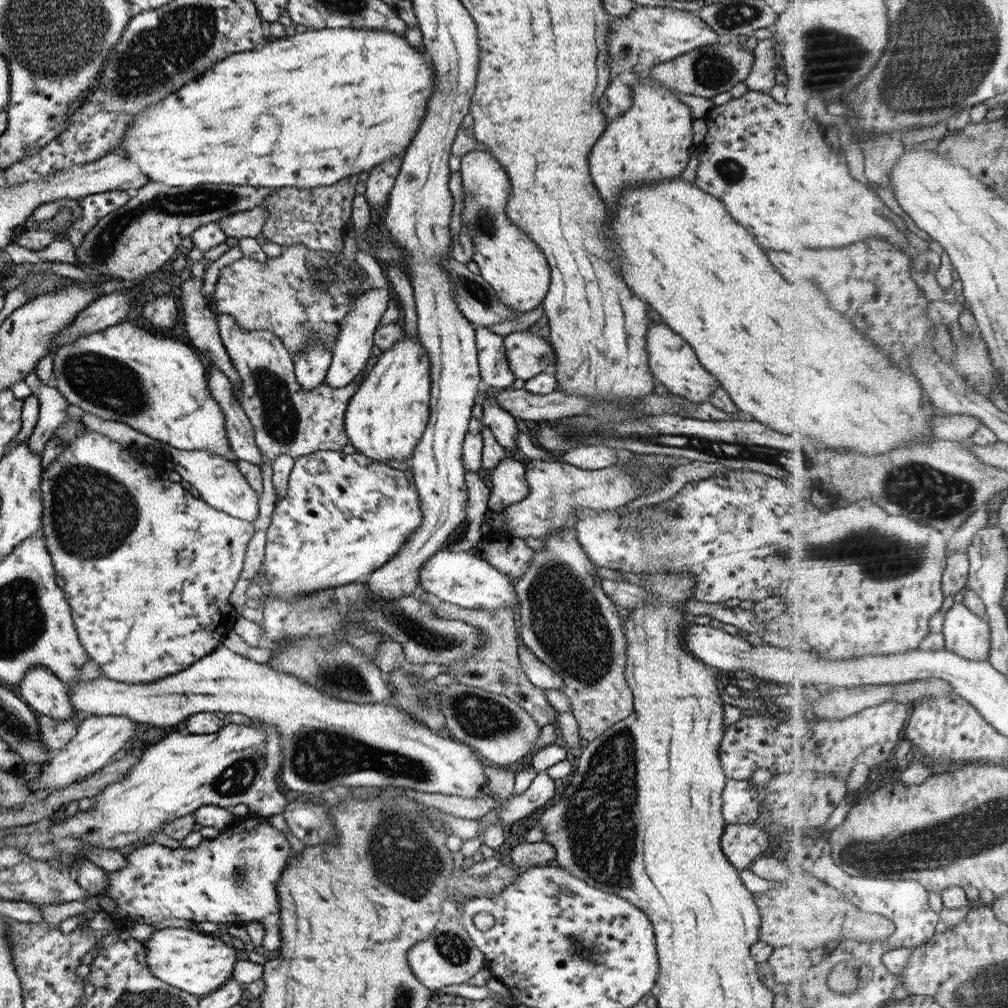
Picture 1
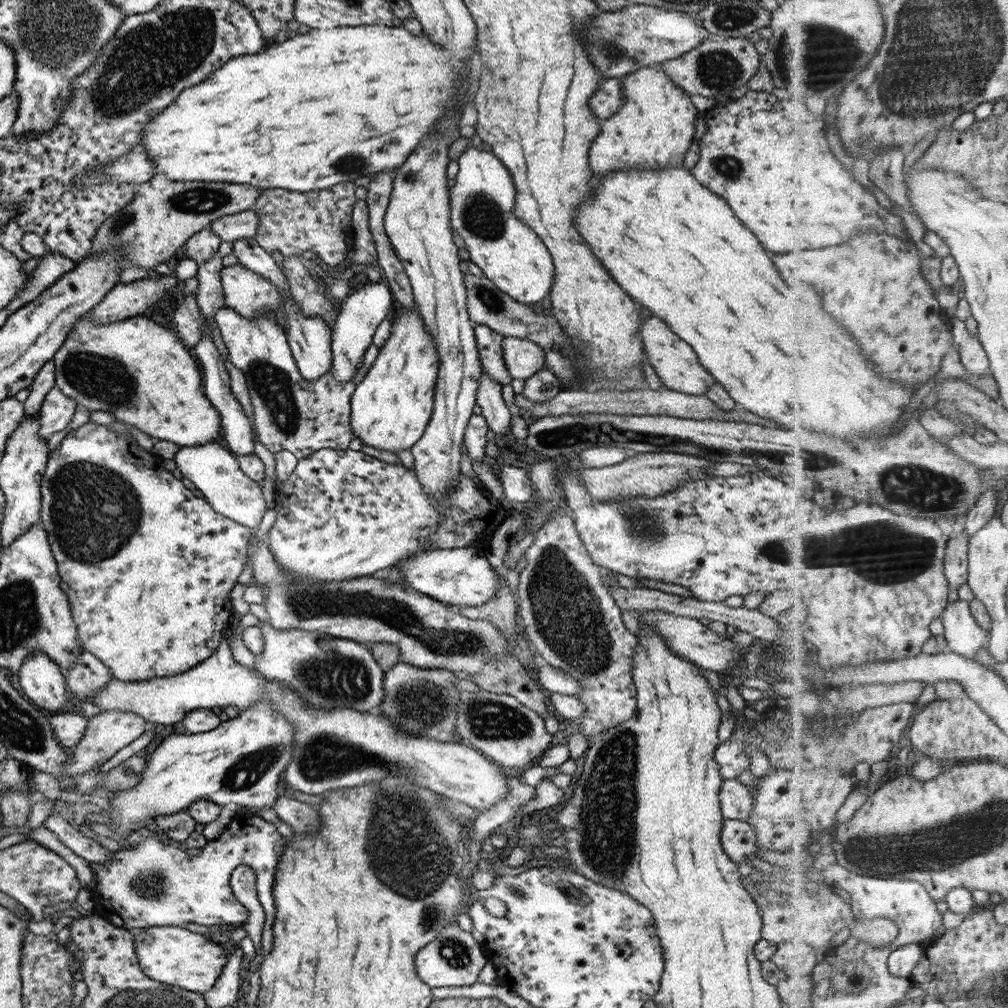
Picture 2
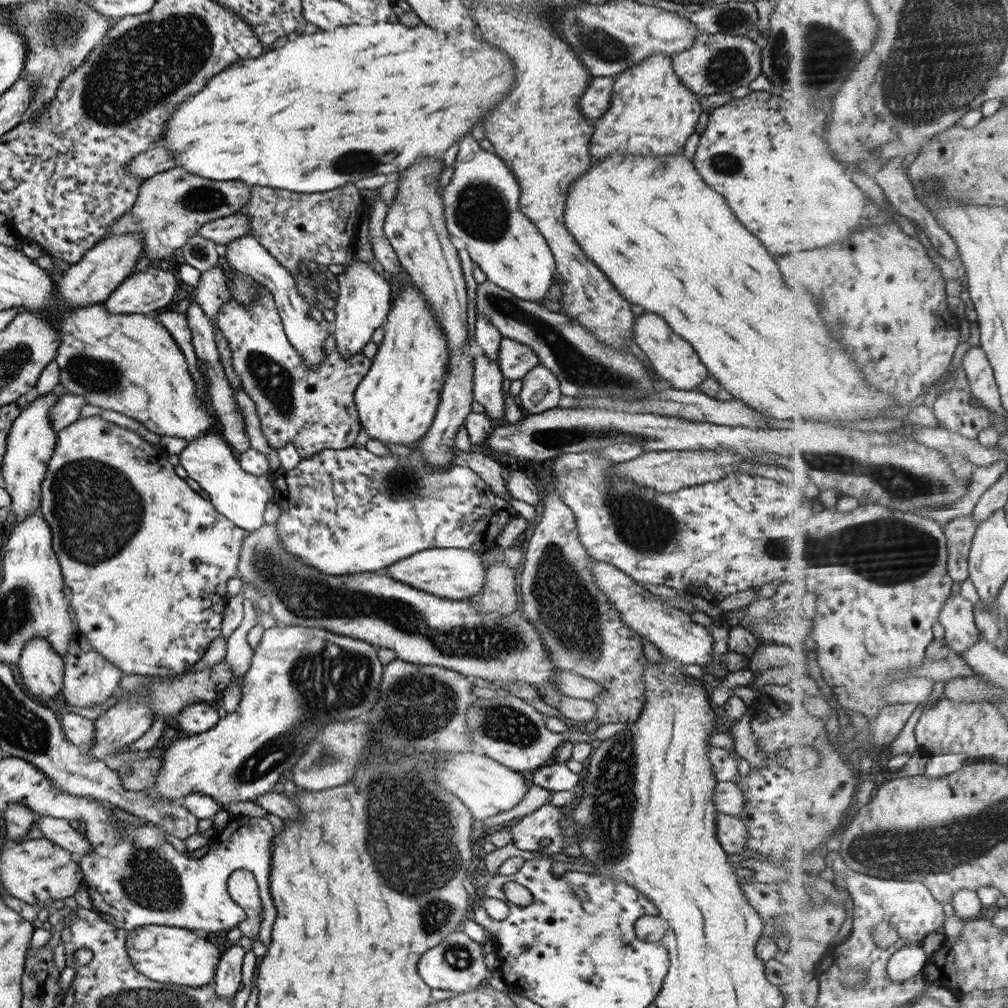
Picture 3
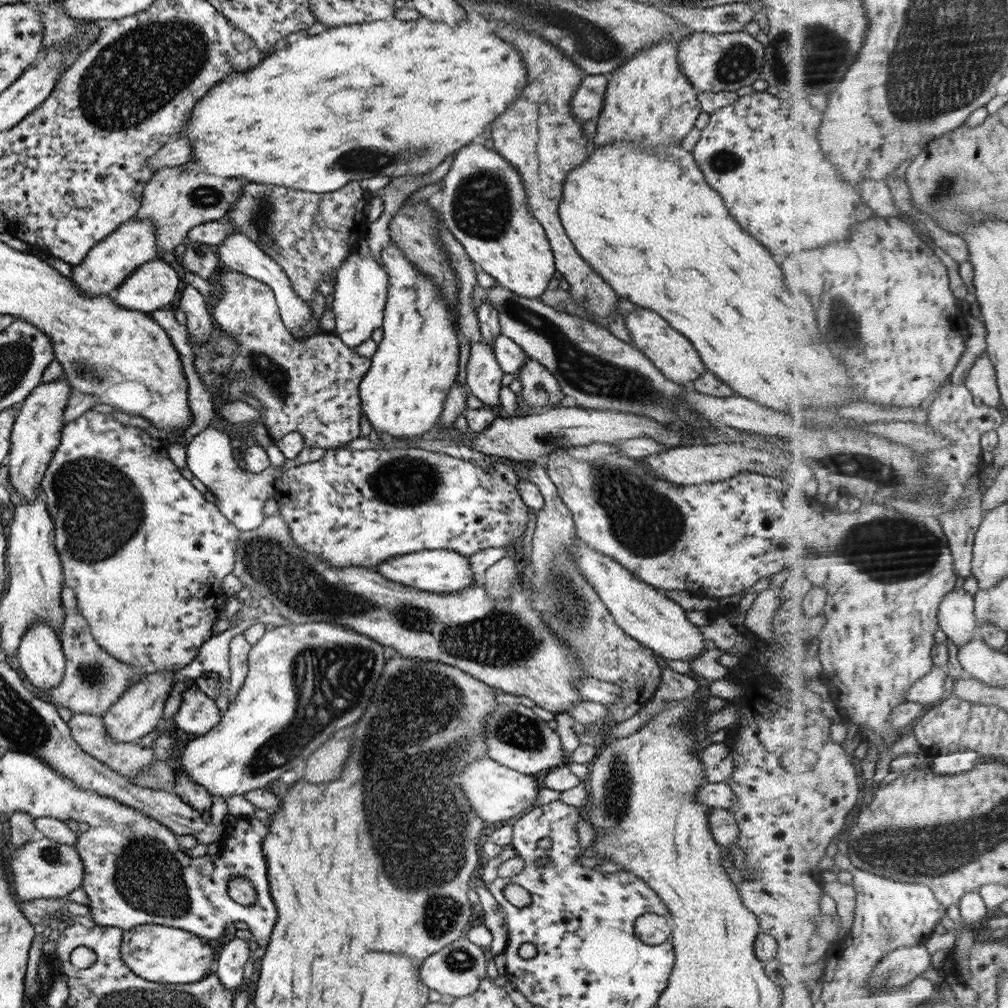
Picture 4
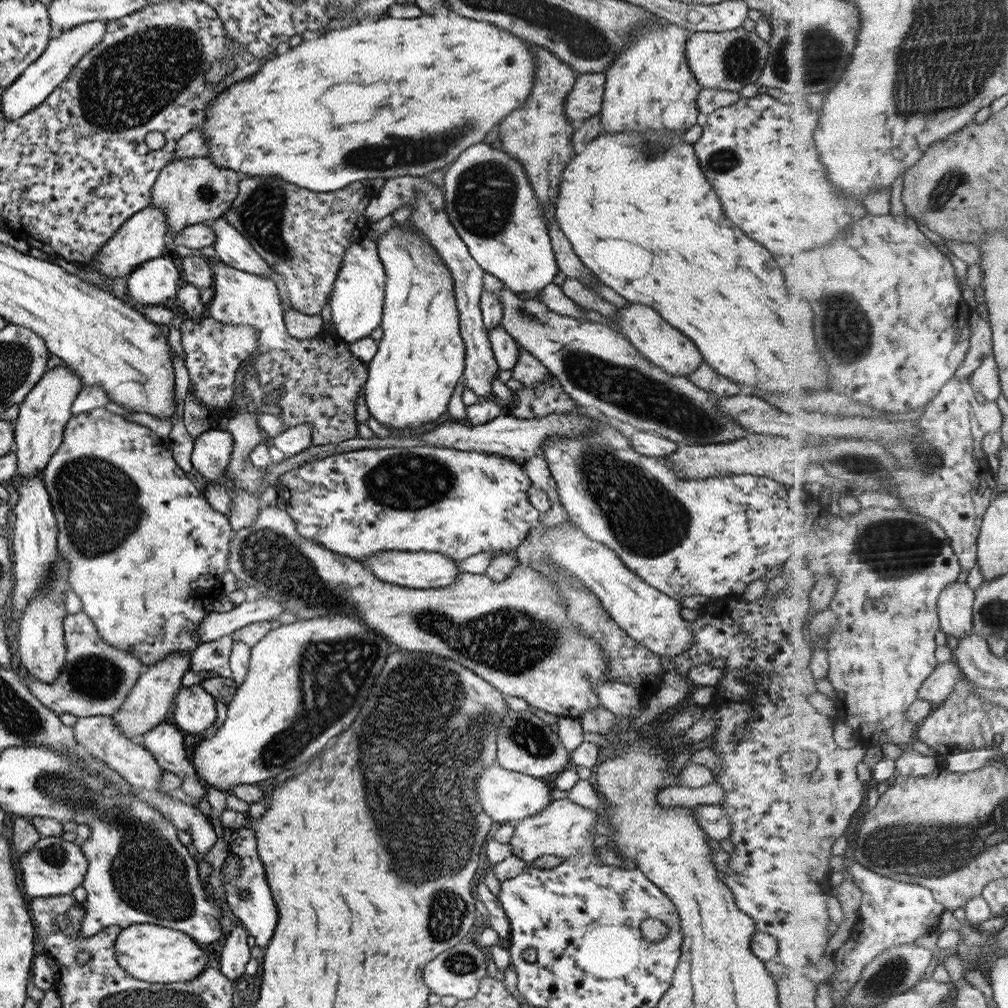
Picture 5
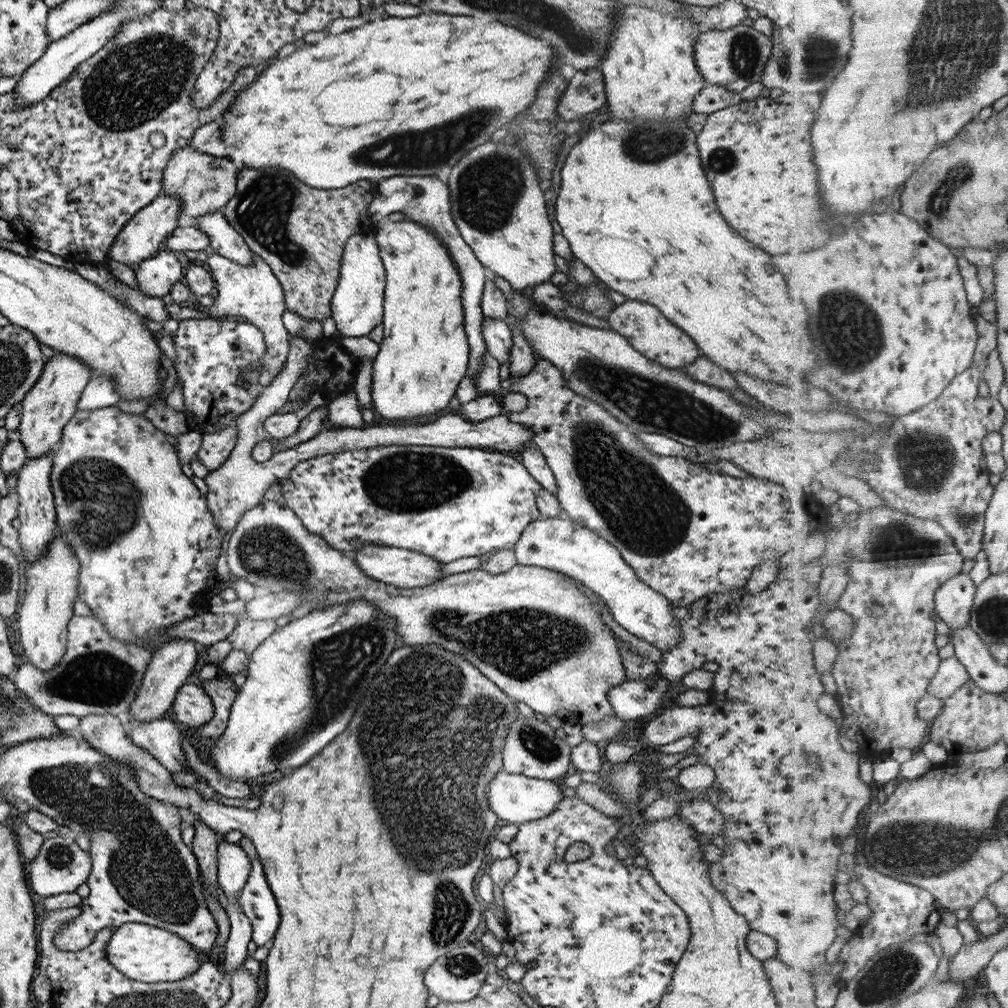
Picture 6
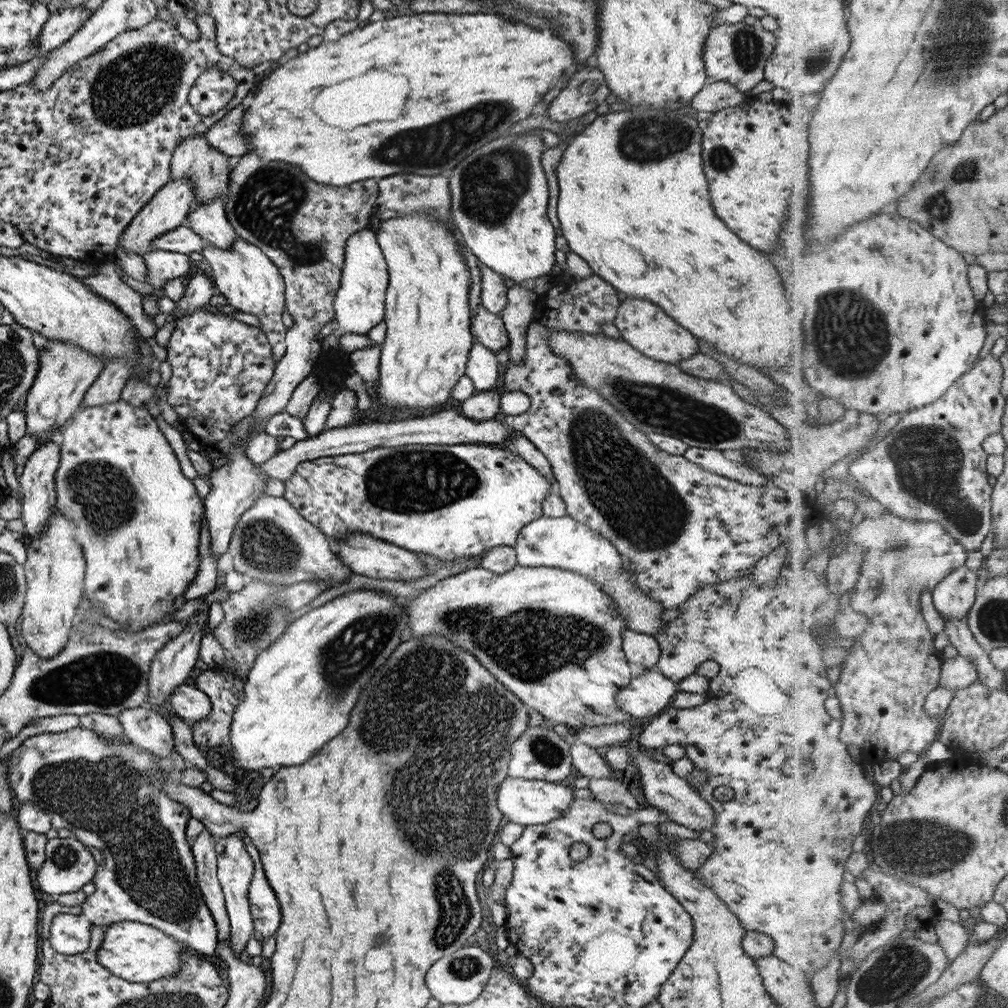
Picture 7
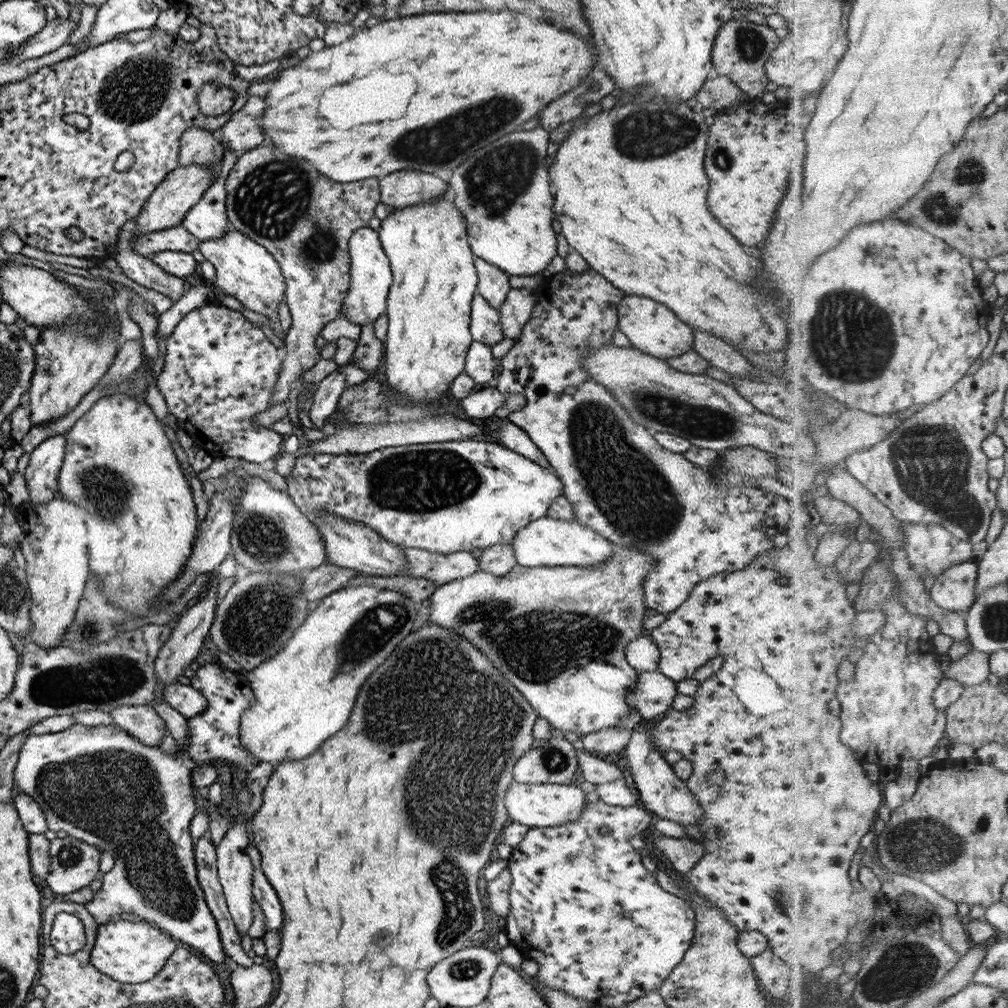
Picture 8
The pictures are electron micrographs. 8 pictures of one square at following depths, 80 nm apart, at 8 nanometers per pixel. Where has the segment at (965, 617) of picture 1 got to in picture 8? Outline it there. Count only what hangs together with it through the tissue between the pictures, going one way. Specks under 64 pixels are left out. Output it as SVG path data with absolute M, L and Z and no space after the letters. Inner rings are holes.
M969 560L943 572L931 589L937 606L966 615L978 599L978 564Z

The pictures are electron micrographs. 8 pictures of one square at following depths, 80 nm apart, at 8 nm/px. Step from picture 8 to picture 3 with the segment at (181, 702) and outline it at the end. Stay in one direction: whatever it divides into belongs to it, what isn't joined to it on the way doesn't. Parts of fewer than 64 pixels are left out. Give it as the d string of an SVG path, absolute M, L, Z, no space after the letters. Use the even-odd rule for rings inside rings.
M193 702L193 704L187 704L181 712L177 713L172 723L189 735L196 735L217 724L219 719L216 710L214 705L207 704L207 702Z

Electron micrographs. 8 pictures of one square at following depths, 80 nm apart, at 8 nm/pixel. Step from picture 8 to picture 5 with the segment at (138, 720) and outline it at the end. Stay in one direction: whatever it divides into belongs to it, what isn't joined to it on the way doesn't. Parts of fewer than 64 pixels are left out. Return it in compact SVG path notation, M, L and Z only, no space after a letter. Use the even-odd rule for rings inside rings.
M161 722L144 732L136 741L151 753L160 769L182 778L177 790L180 795L187 796L189 801L198 802L206 793L205 788L197 781L196 770L185 755L181 735L176 725Z

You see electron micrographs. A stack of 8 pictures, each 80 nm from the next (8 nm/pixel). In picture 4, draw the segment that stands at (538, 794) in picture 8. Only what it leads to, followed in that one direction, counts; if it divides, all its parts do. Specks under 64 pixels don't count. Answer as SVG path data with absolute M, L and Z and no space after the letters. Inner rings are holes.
M488 756L474 758L458 774L460 789L467 797L475 814L488 825L510 823L514 818L526 813L527 806L533 804L539 788L539 782L532 775L524 775L497 764Z

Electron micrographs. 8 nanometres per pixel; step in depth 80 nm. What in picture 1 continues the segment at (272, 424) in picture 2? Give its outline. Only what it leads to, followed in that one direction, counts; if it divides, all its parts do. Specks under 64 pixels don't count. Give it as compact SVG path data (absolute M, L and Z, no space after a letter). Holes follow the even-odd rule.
M216 313L216 325L220 341L233 364L241 385L232 385L232 393L248 416L254 432L254 441L258 451L273 460L278 454L288 454L294 459L320 450L341 451L348 444L343 428L343 415L349 399L355 394L357 384L346 384L341 388L331 388L323 381L312 389L301 389L296 381L292 358L278 336L270 330L255 329L244 331L234 323L232 316Z

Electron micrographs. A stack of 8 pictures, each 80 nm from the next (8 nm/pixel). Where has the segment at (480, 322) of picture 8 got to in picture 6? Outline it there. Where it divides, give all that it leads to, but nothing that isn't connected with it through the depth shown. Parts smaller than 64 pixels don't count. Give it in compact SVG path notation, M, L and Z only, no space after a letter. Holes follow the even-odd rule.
M483 318L481 332L486 352L500 365L509 364L508 356L512 340L509 327L505 321Z

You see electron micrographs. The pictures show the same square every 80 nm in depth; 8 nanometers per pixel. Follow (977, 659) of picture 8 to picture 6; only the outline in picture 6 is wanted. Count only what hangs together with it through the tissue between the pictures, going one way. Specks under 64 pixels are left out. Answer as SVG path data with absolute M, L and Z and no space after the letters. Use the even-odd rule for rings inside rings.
M958 658L945 659L940 664L936 677L931 681L928 694L940 696L941 700L946 700L971 679L971 673Z

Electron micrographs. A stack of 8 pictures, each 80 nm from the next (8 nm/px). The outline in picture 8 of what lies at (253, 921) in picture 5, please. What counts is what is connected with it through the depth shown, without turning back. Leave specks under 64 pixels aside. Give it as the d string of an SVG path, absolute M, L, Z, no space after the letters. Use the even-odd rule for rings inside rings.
M247 846L247 856L253 865L251 875L251 900L255 901L255 908L263 913L263 928L266 932L275 932L281 928L283 911L274 888L267 882L260 867L260 854L253 846Z

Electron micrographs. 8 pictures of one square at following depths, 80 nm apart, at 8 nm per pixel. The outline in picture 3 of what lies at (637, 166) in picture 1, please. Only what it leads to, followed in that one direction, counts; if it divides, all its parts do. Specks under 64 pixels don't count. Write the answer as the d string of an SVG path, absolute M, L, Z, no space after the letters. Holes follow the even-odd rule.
M655 53L616 74L611 89L609 110L593 121L589 156L591 163L613 154L631 156L675 156L683 153L683 144L694 132L702 111L698 96L691 94L674 73L671 59Z

